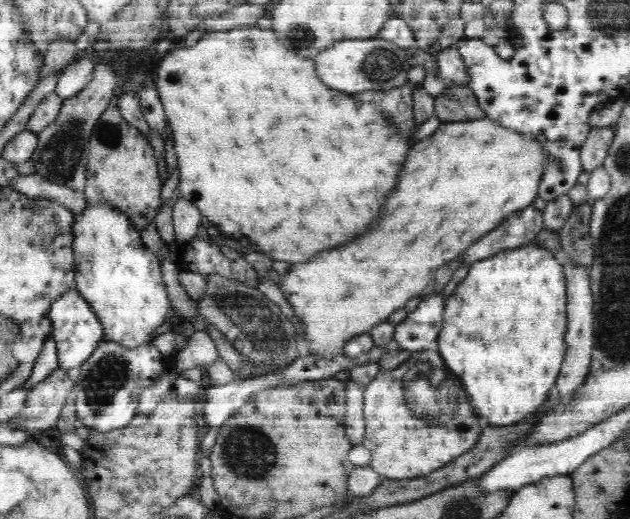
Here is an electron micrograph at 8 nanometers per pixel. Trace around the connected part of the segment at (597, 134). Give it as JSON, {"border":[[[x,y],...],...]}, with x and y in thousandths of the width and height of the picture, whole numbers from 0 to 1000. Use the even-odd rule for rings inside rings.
{"border":[[[975,243],[943,245],[933,256],[921,289],[921,308],[927,331],[937,335],[957,318],[968,277],[973,274]]]}

